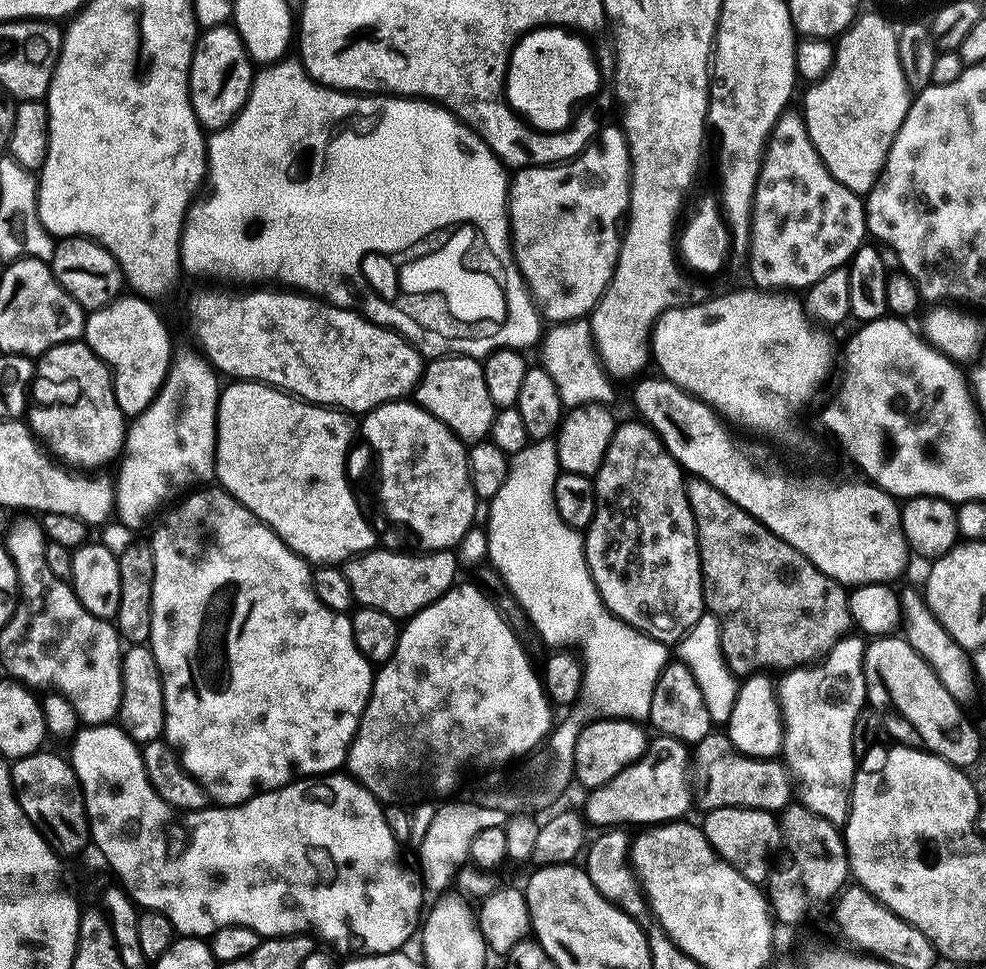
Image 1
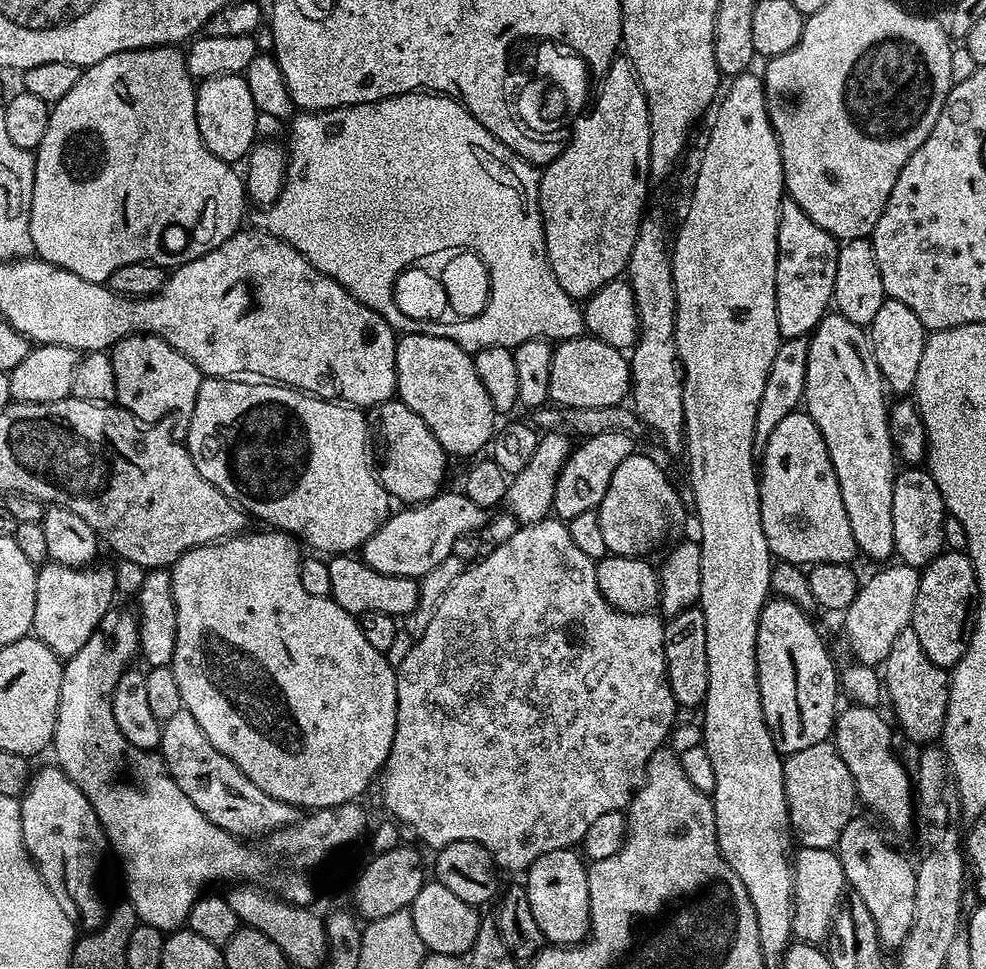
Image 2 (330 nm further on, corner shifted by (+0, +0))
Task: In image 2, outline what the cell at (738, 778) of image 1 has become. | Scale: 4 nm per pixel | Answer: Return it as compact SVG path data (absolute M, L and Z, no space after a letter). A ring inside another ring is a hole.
M823 740L791 753L784 760L784 789L795 839L806 848L835 849L842 830L846 830L858 809L854 778L846 762L842 762L835 743Z

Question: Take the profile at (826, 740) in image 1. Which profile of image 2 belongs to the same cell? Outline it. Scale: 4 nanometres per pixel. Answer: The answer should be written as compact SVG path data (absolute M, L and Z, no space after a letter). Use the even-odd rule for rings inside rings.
M892 562L881 568L884 568L881 572L874 573L869 580L861 583L854 602L850 602L848 609L842 613L844 636L848 639L849 650L856 655L853 657L861 664L873 666L883 665L898 634L911 625L921 573L921 569L903 562Z

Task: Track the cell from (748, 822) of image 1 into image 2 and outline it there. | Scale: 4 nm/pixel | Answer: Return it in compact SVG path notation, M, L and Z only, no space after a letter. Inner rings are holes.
M801 847L794 856L794 912L793 933L805 932L807 939L819 941L819 936L827 937L833 925L842 897L846 892L846 881L842 862L831 848Z

